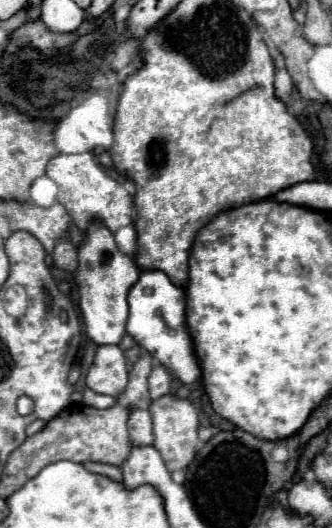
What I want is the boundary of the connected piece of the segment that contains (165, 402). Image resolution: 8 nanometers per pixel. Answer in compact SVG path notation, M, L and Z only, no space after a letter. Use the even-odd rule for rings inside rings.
M164 395L162 399L154 399L148 407L150 415L154 415L154 447L158 447L166 469L182 471L194 459L198 447L202 447L198 439L198 411L190 399L178 399L174 395Z

